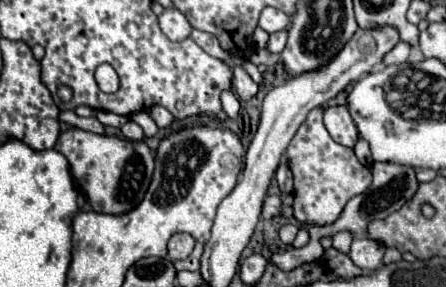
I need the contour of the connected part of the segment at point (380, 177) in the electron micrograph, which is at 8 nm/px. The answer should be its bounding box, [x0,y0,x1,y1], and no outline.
[271,162,417,270]

